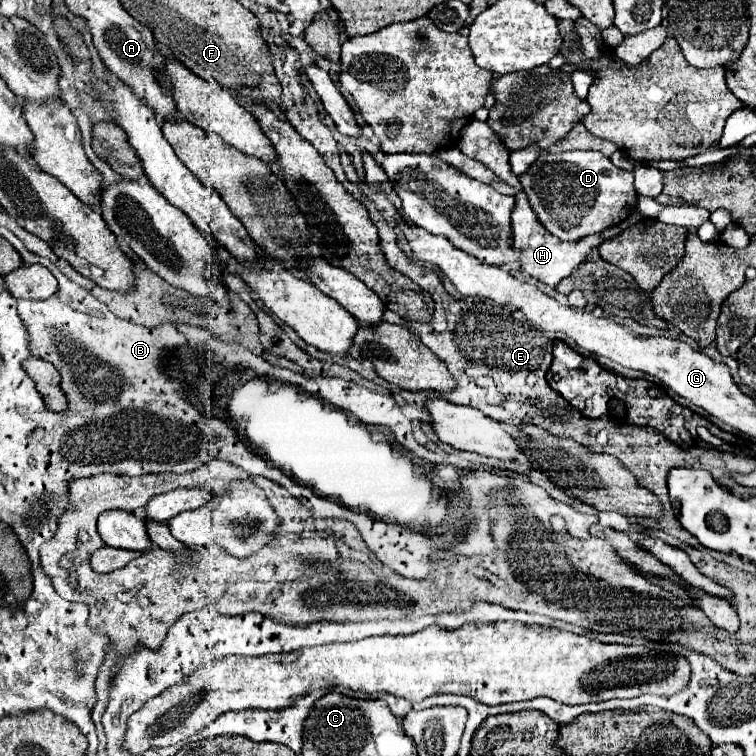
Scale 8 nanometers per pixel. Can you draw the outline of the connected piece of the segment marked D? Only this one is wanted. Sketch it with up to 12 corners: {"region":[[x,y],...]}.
{"region":[[597,150],[543,152],[519,176],[561,240],[617,226],[633,174]]}

